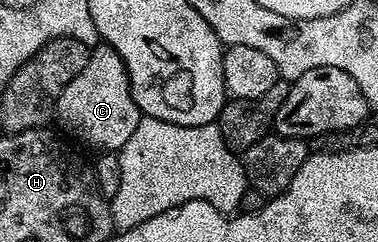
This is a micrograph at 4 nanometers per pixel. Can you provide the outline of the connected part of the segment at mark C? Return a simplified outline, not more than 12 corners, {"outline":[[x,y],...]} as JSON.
{"outline":[[113,47],[89,54],[54,115],[119,153],[142,113]]}

